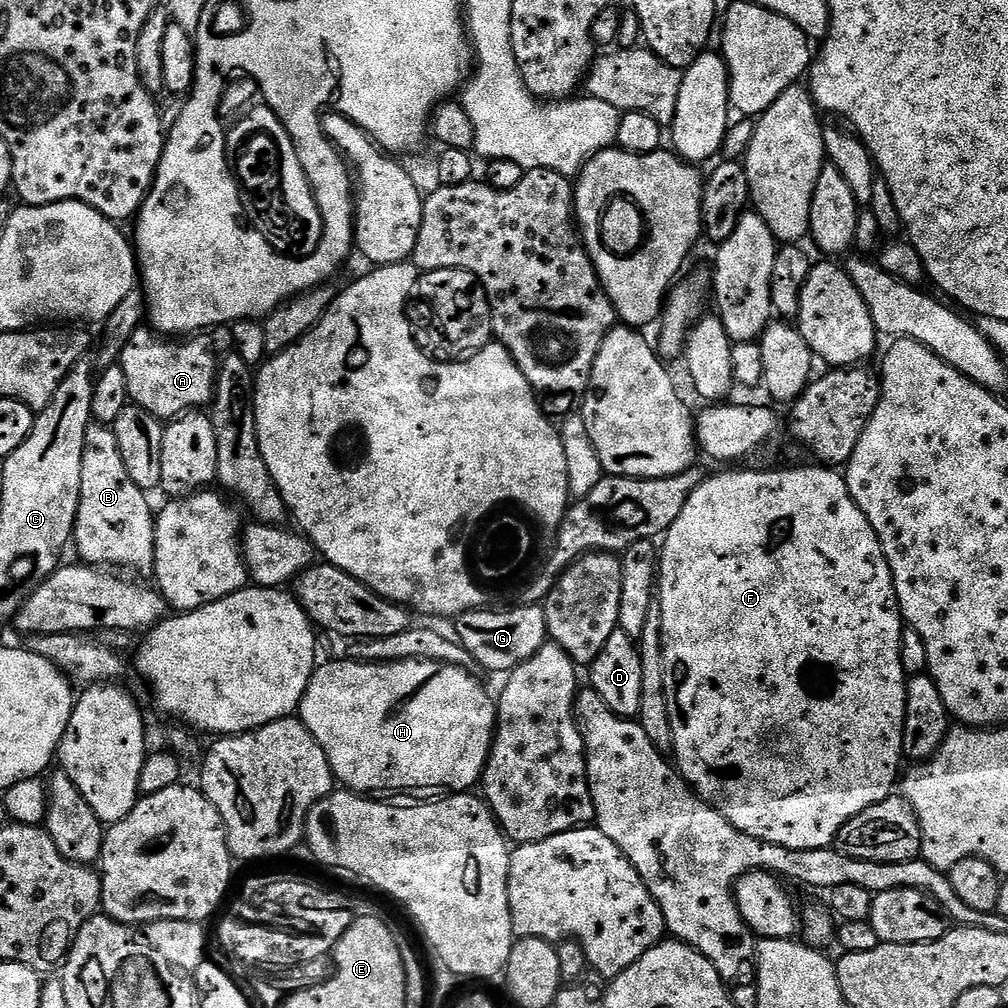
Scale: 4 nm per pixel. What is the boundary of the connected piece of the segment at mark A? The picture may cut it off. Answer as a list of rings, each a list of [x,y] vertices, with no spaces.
[[[141,326],[126,342],[126,350],[122,350],[119,361],[126,374],[129,401],[154,414],[161,422],[171,422],[185,412],[211,405],[220,355],[231,353],[233,348],[232,334],[228,330],[212,330],[195,338],[165,338],[151,327]]]

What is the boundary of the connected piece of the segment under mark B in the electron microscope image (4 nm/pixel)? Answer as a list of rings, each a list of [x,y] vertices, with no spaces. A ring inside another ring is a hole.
[[[99,422],[89,423],[82,450],[82,490],[76,515],[74,548],[81,561],[93,566],[115,566],[120,570],[133,568],[144,572],[154,565],[156,522],[154,508],[148,505],[145,489],[134,486],[126,471],[126,462],[118,451],[118,438],[111,427]]]

